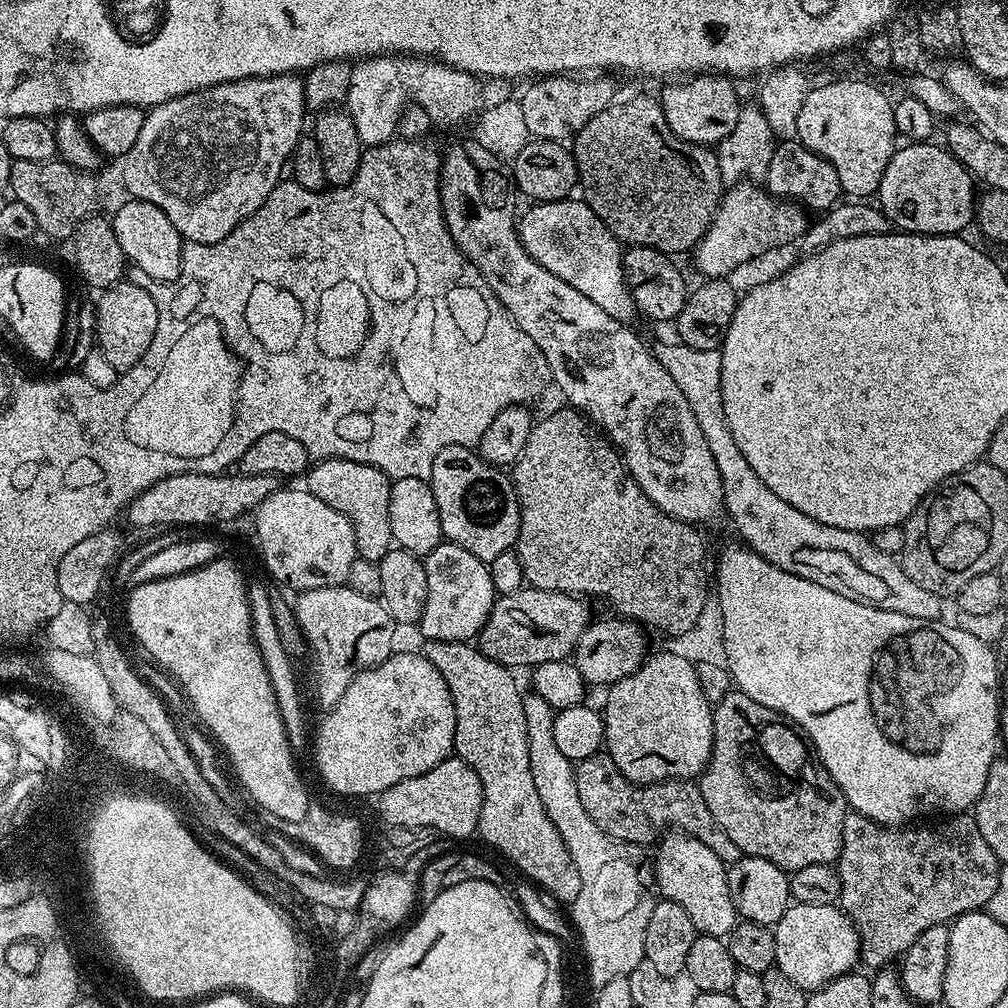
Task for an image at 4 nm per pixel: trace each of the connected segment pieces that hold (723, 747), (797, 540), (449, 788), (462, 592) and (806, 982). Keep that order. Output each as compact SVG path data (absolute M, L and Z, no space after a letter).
M739 690L728 692L713 707L712 729L712 758L700 773L698 783L710 814L714 814L714 822L726 830L740 853L766 858L789 874L802 870L802 866L839 860L848 802L824 769L807 734L786 714L754 702L754 698Z
M679 342L655 345L654 355L658 363L674 378L674 383L682 394L686 394L686 403L694 410L694 418L698 418L698 426L702 426L702 434L706 438L706 446L710 446L710 454L714 454L714 462L718 462L718 474L724 487L724 512L732 519L736 532L743 543L757 552L766 562L786 570L790 574L798 574L810 582L818 582L818 586L826 586L826 590L834 590L834 594L842 594L846 598L854 598L859 604L873 604L882 610L894 610L894 614L910 614L910 618L941 619L941 597L930 590L922 590L914 578L904 573L899 559L890 553L883 553L865 533L838 530L838 526L826 526L822 522L814 522L814 518L806 518L802 510L794 510L790 502L782 502L754 470L750 470L750 462L742 458L742 450L734 443L734 434L730 434L730 426L726 426L726 414L722 410L722 358L717 350L694 350Z
M449 758L438 762L426 774L406 778L379 793L380 816L385 825L394 827L432 827L441 837L453 836L460 840L477 831L482 810L482 782L466 761Z
M441 542L430 555L423 557L423 562L426 570L426 606L418 625L421 637L442 642L475 641L498 597L488 564L474 558L470 550L462 550L462 546L447 542Z
M793 903L782 914L782 918L774 925L776 933L776 963L775 967L790 978L799 988L805 990L815 990L824 984L829 984L834 978L849 975L852 968L860 960L860 936L856 933L856 927L852 924L852 919L845 914L836 904L826 906L810 906L809 904Z

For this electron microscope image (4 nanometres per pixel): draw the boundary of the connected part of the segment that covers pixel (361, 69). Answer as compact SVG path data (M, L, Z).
M389 54L359 59L353 66L344 101L344 110L351 116L358 136L365 147L376 147L387 144L395 137L398 123L406 106L420 105L427 110L433 123L442 126L456 126L468 118L473 119L484 106L484 88L479 79L470 72L459 71L447 64L415 57L411 54Z

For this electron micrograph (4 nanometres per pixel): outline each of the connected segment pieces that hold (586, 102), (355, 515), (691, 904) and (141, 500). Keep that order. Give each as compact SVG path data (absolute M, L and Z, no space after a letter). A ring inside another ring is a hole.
M557 74L536 78L521 96L518 103L529 137L537 140L571 141L602 109L617 99L616 84L608 74Z
M346 458L318 460L307 469L308 477L302 480L314 498L322 498L326 506L334 506L350 522L354 530L356 555L359 559L369 560L375 564L394 547L390 530L390 490L392 480L380 468Z
M672 830L659 841L660 848L660 893L670 902L678 902L682 910L686 910L690 922L694 922L697 933L701 936L719 936L727 938L738 923L734 898L730 898L728 885L728 868L706 846L706 842L698 842L696 836L688 836L685 832Z
M183 472L167 476L153 488L138 494L128 505L126 517L136 528L168 526L164 524L208 524L211 520L227 522L238 514L255 510L260 503L281 487L281 477L275 474L213 474L210 472Z

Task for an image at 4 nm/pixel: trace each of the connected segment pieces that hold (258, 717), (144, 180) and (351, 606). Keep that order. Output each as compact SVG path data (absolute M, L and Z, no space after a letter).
M221 558L212 560L206 566L202 566L193 572L187 572L181 576L174 578L166 578L165 580L155 580L149 582L146 590L141 590L132 595L133 619L132 624L134 631L140 632L141 639L146 641L148 648L153 650L151 659L158 662L160 668L174 679L177 687L184 695L184 699L190 705L191 711L196 711L196 716L201 725L206 729L209 737L222 749L223 755L226 757L227 763L232 763L231 771L236 771L235 779L240 779L239 787L252 795L252 800L259 807L258 809L270 814L274 814L280 820L286 822L298 822L299 819L306 817L306 812L310 805L308 792L304 789L304 784L300 781L300 772L296 769L297 757L294 755L292 747L288 744L288 735L282 726L282 714L278 714L278 702L274 702L274 690L270 686L270 678L266 675L266 668L261 660L261 655L258 654L258 646L254 642L254 634L252 633L252 619L250 618L250 606L248 605L248 585L246 576L240 573L240 568L232 560Z
M289 74L287 76L255 76L249 80L235 80L219 84L213 88L203 88L197 92L191 92L178 98L170 98L166 102L156 105L155 108L147 109L142 130L138 134L138 142L128 151L127 156L123 157L124 164L124 184L128 187L127 195L134 200L150 202L170 218L174 230L180 232L181 237L190 244L213 244L222 242L234 229L240 225L248 216L253 216L259 208L266 202L266 198L276 185L281 183L282 177L286 172L286 165L290 157L296 151L304 128L304 112L306 105L304 102L304 80L299 75Z
M347 586L297 591L295 596L294 617L310 649L310 656L312 652L316 659L316 700L321 709L327 710L346 694L346 686L350 686L359 672L381 664L392 655L398 625L379 599L358 594Z

